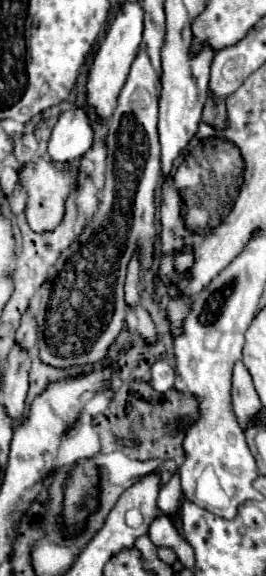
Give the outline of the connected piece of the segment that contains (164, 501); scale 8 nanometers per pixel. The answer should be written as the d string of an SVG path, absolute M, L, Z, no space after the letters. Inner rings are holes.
M178 473L168 481L168 485L164 485L164 487L160 489L160 495L158 495L158 501L156 501L158 509L160 509L166 517L170 517L172 521L174 521L174 517L178 515L178 511L180 511L180 501L182 501L182 495L176 493L176 491L180 491Z

